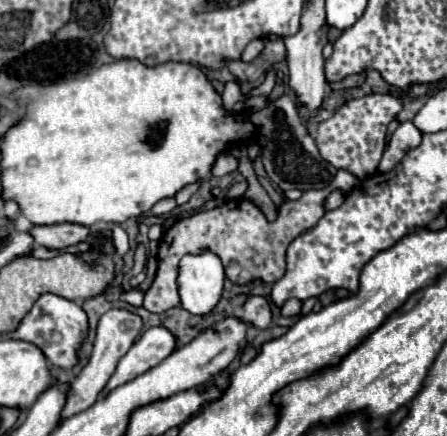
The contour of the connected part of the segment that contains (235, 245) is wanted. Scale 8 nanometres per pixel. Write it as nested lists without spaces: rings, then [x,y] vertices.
[[[331,187],[311,189],[305,191],[303,197],[297,201],[285,201],[279,217],[273,223],[269,223],[263,211],[249,199],[233,199],[215,209],[201,211],[177,221],[159,239],[157,275],[153,285],[145,293],[143,307],[153,313],[163,313],[167,309],[179,307],[179,261],[183,259],[183,255],[203,253],[203,249],[211,249],[211,253],[217,253],[225,267],[225,275],[235,285],[249,285],[253,281],[275,283],[285,273],[285,251],[289,243],[303,231],[311,229],[323,217],[323,201],[329,193]]]

